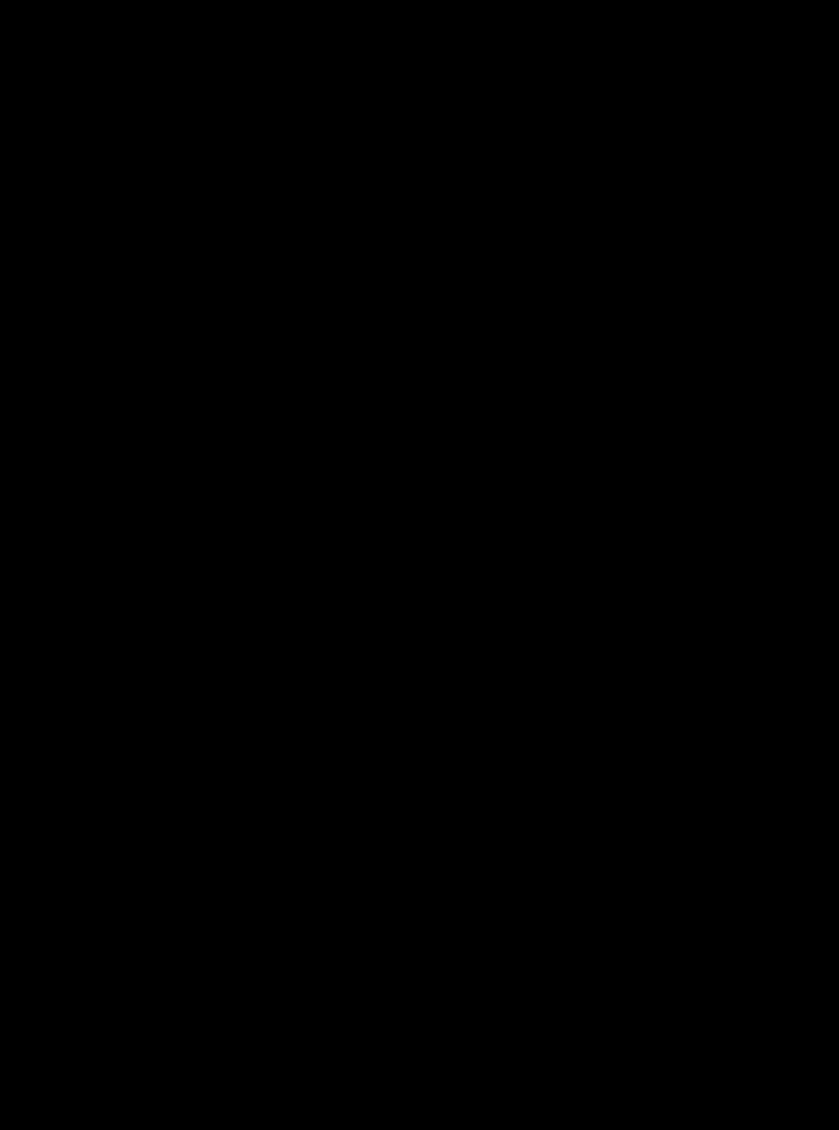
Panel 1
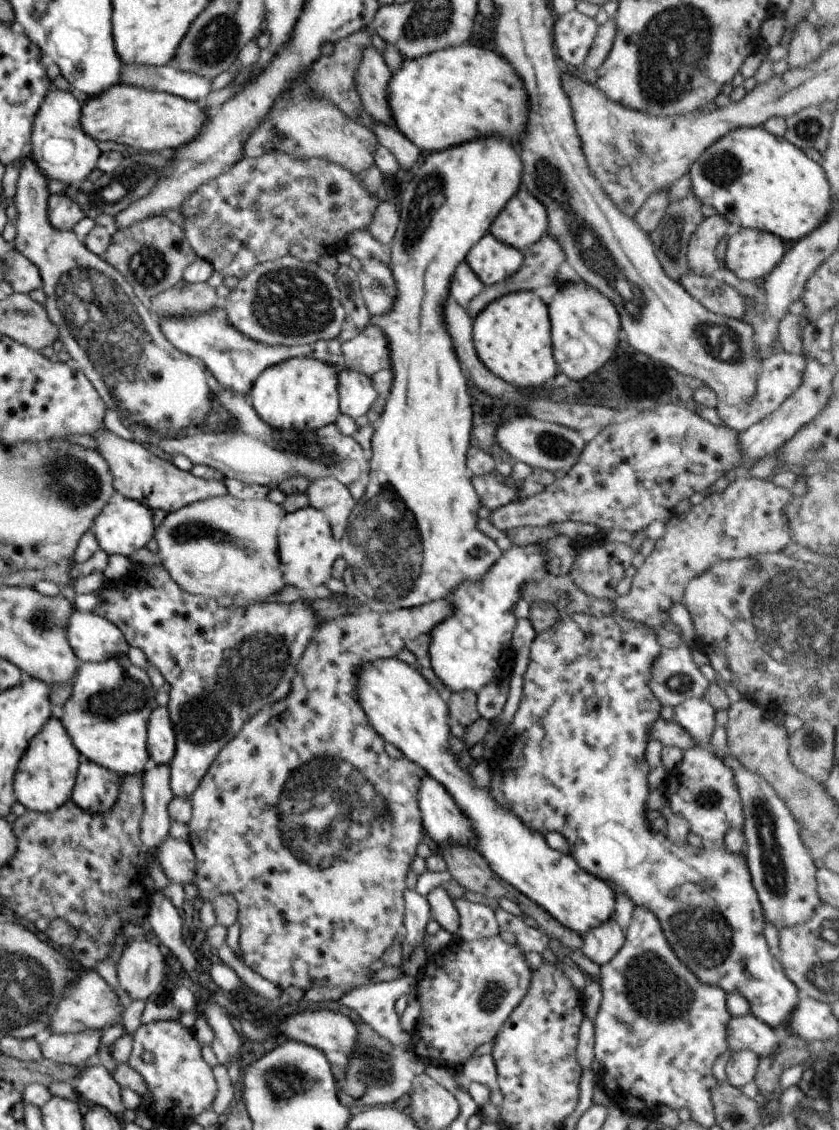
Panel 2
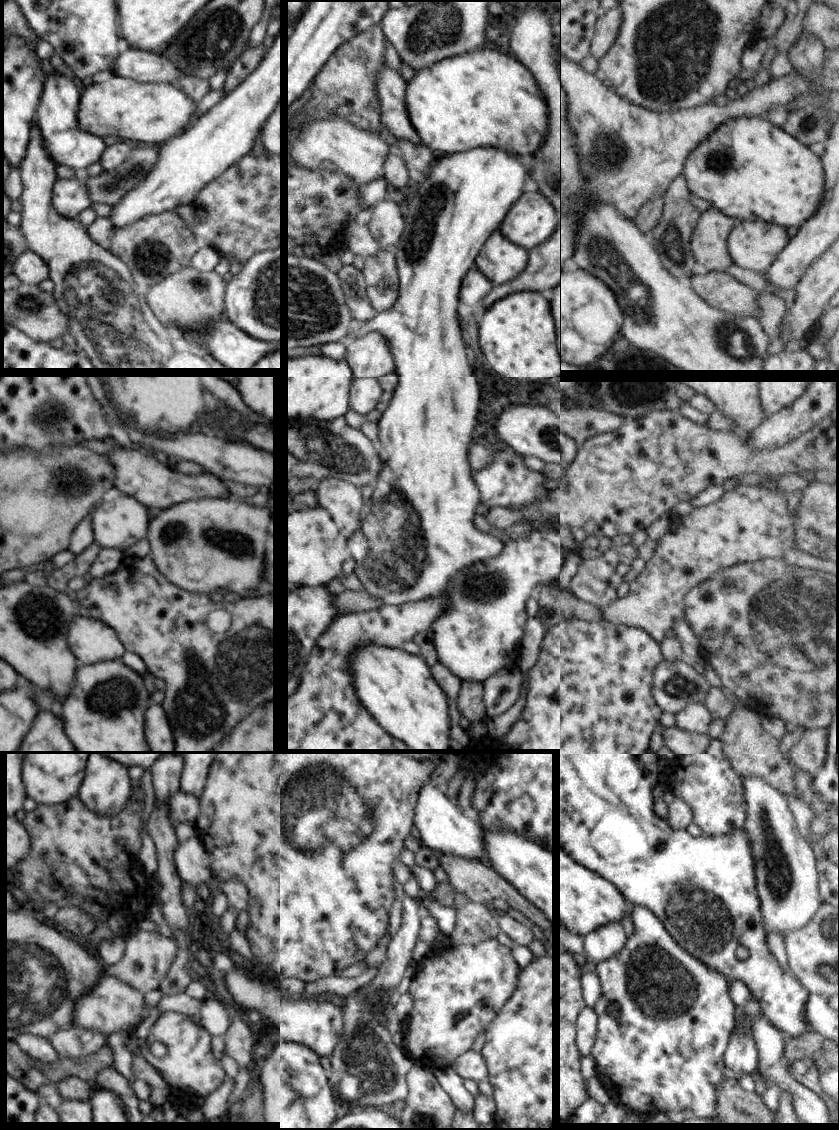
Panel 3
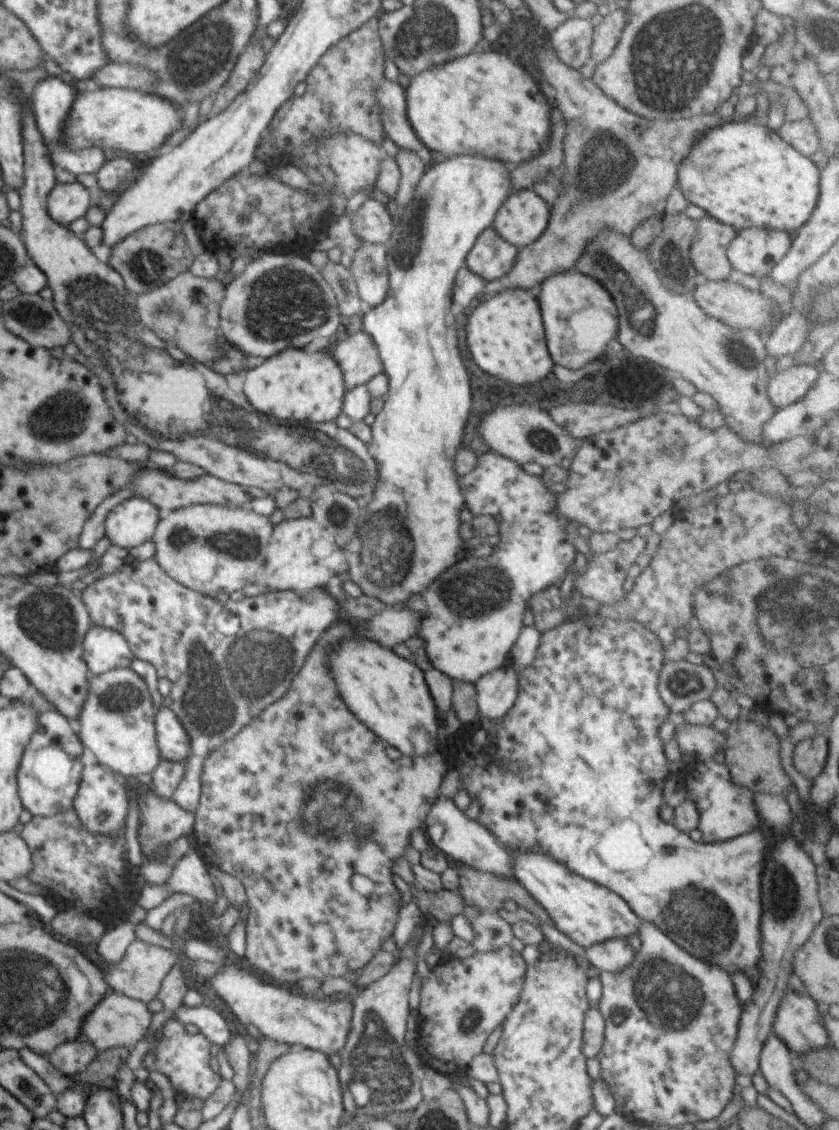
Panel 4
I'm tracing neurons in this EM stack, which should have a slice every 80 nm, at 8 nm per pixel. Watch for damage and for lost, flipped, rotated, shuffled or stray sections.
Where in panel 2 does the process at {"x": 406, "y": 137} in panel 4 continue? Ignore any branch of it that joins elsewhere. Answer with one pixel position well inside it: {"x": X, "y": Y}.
{"x": 373, "y": 77}

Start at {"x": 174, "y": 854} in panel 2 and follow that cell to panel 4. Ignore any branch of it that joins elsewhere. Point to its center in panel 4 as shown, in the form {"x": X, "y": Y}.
{"x": 189, "y": 876}

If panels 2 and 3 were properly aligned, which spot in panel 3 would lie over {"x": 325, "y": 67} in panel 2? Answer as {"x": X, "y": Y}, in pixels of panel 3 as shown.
{"x": 333, "y": 68}

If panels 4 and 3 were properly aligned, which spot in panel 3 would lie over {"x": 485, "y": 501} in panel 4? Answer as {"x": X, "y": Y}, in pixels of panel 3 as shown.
{"x": 492, "y": 496}

